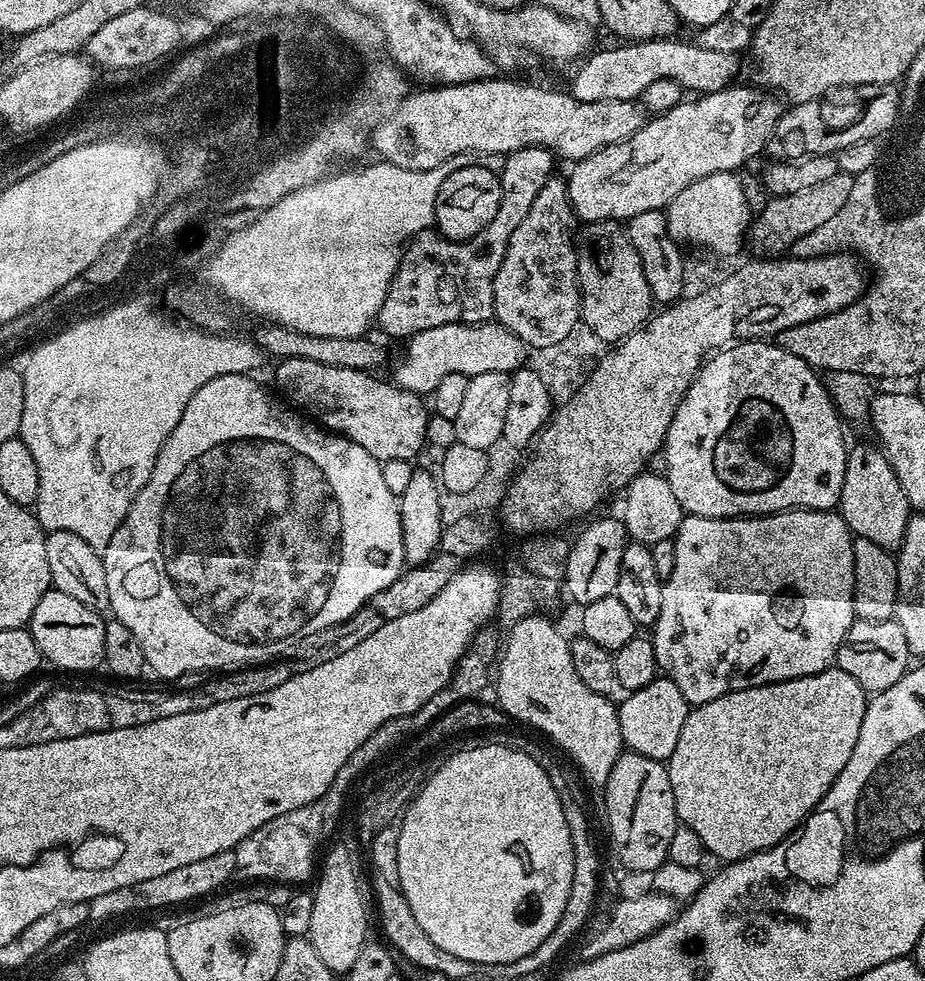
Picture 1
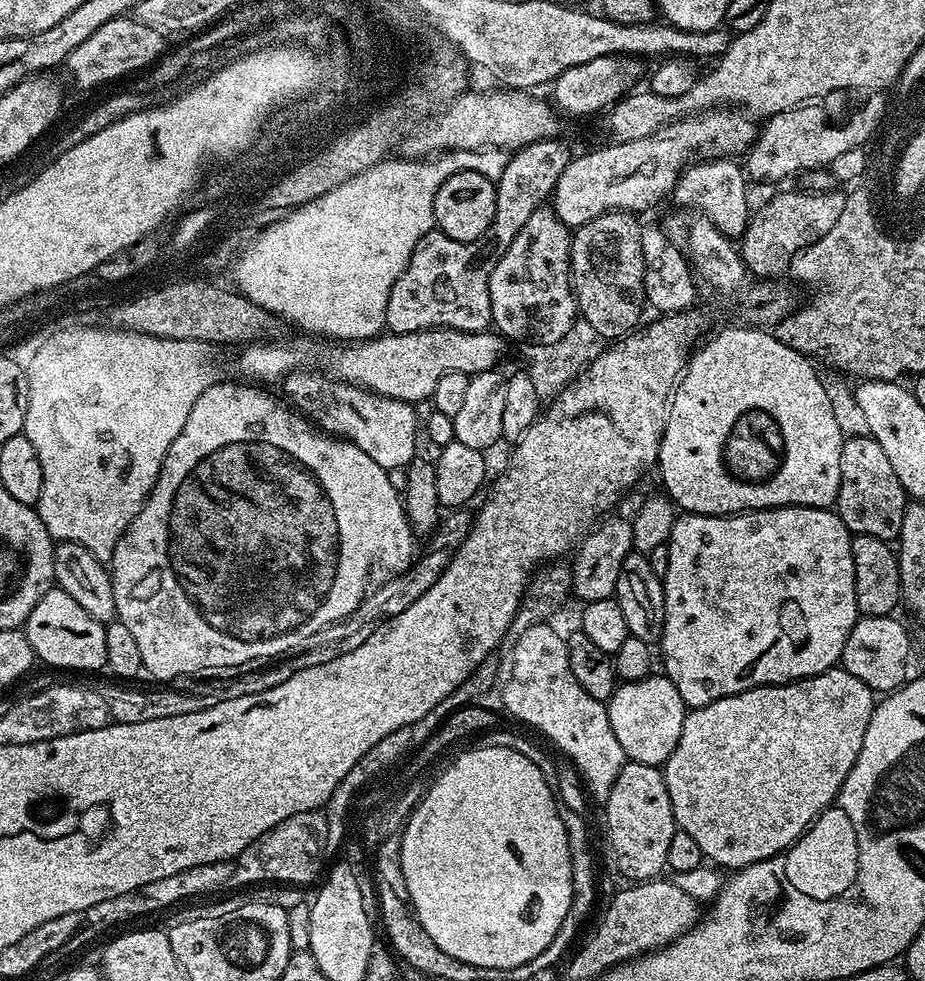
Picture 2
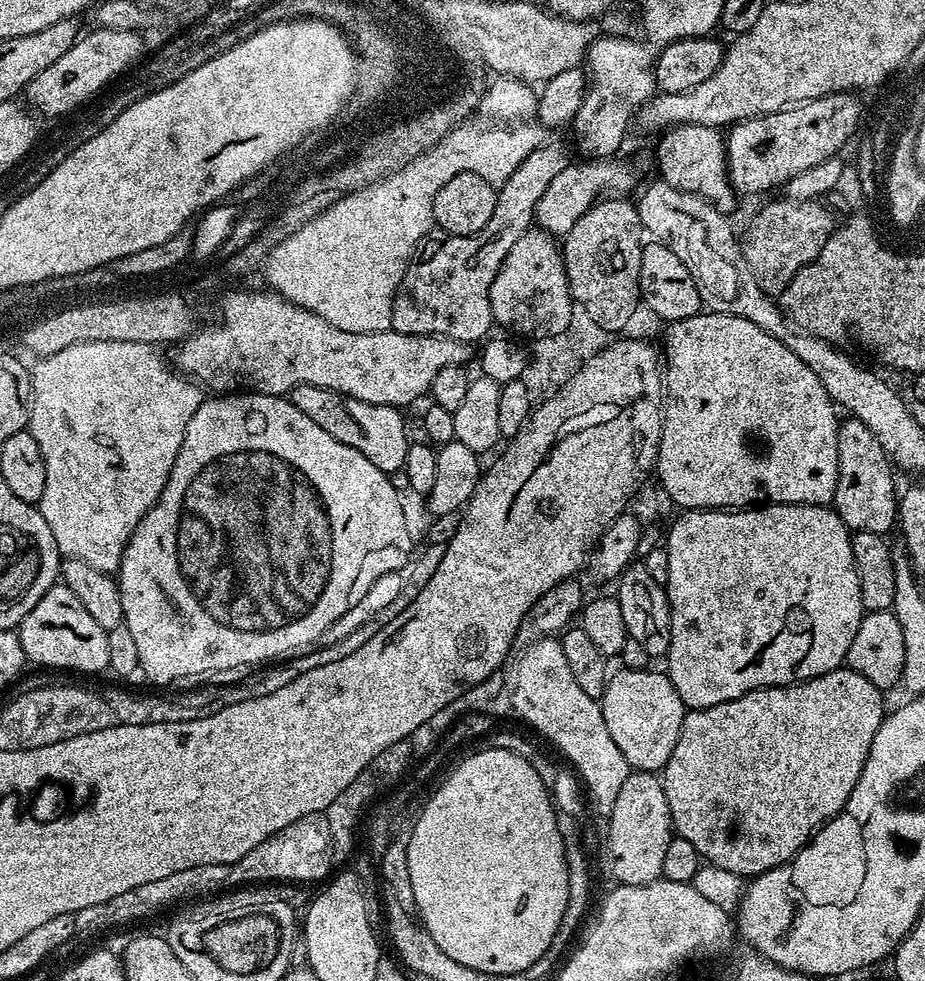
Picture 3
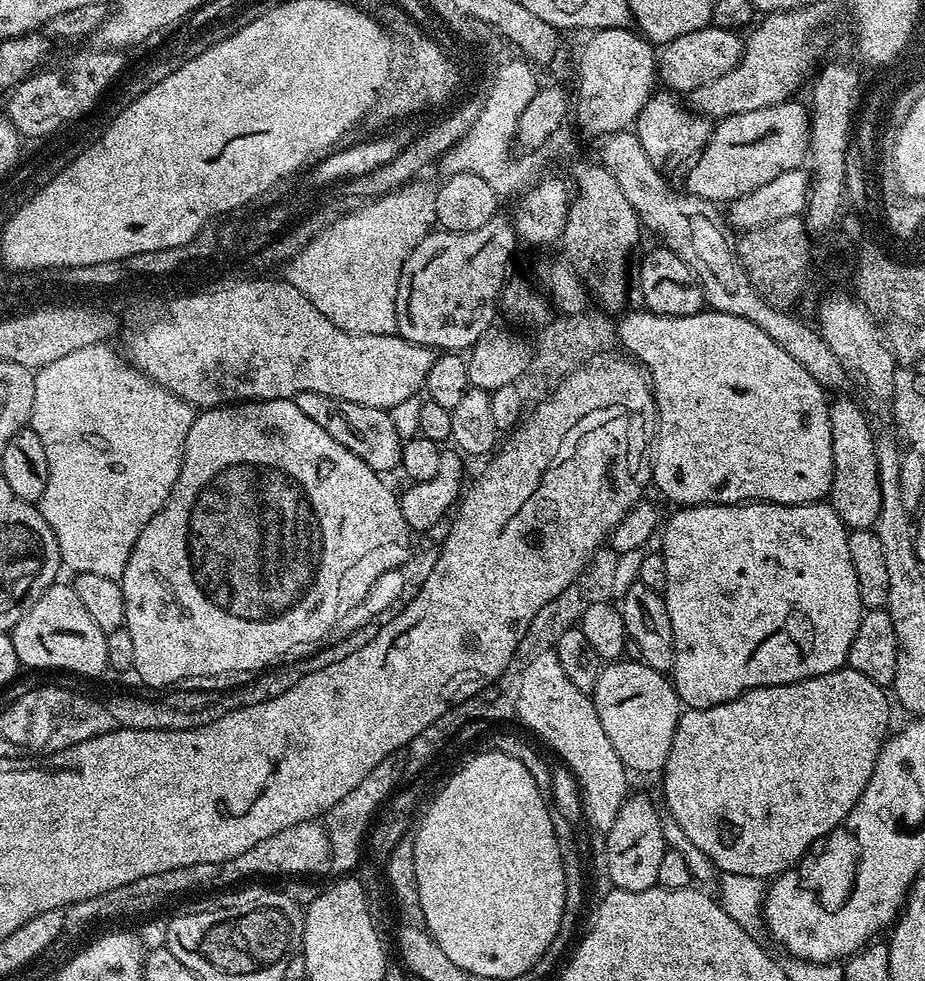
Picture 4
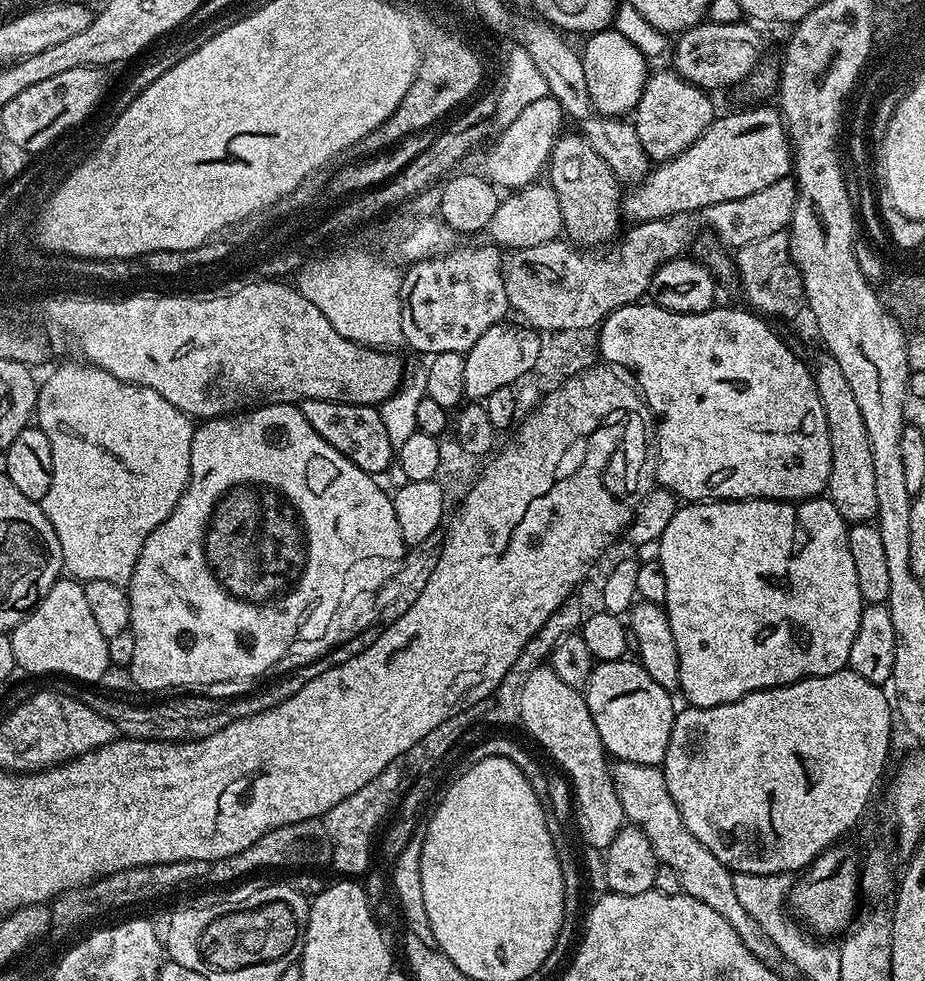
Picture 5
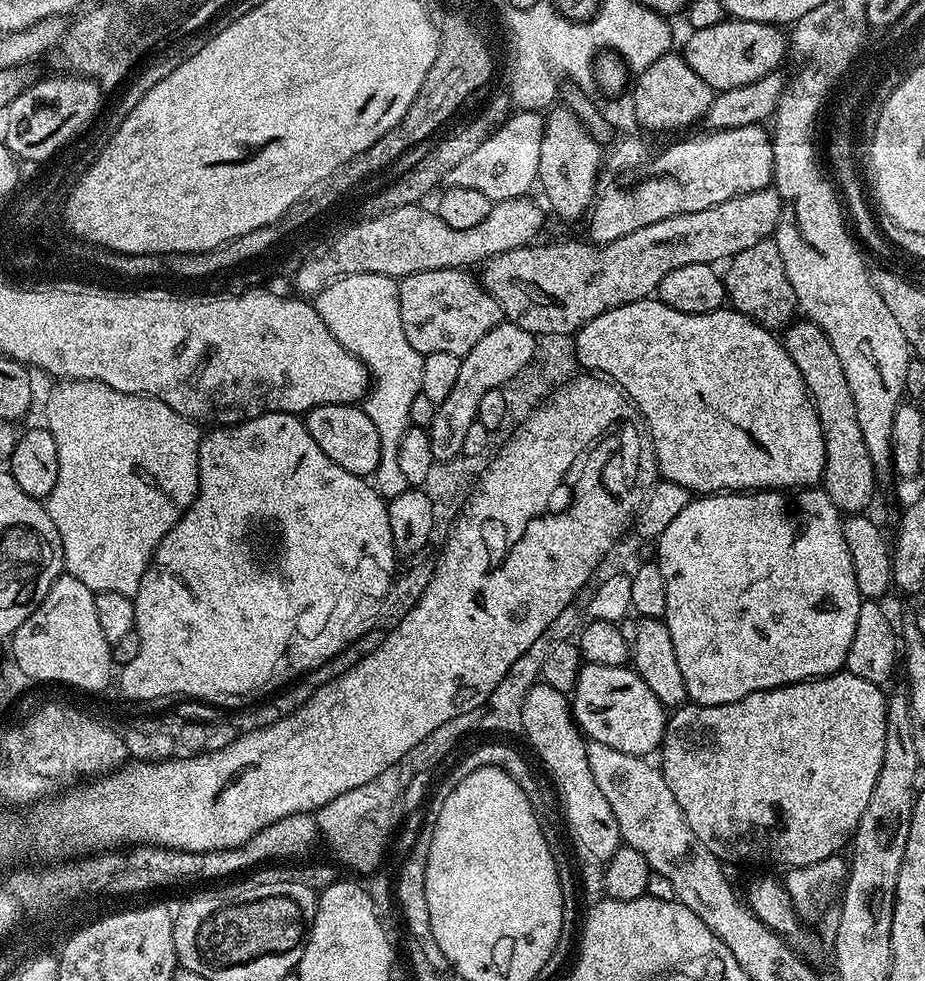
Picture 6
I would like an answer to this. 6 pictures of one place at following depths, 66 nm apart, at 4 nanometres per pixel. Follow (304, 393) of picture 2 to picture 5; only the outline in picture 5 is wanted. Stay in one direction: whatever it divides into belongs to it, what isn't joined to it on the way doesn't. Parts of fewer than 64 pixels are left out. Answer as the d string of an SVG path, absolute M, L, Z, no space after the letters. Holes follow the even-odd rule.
M301 400L298 407L306 422L310 422L310 426L314 426L314 430L318 430L318 434L338 450L338 454L350 458L354 466L373 474L387 473L393 467L394 449L390 434L386 434L386 426L382 426L379 407L329 400Z

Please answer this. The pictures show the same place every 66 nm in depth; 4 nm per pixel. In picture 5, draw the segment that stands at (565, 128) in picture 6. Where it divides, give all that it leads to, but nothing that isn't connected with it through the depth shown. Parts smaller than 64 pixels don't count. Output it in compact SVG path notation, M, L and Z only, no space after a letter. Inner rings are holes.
M563 136L555 141L556 145L551 145L546 165L547 183L558 194L564 219L563 231L567 239L577 246L607 245L615 241L621 231L622 185L612 168L598 158L598 150L594 150L584 136Z

